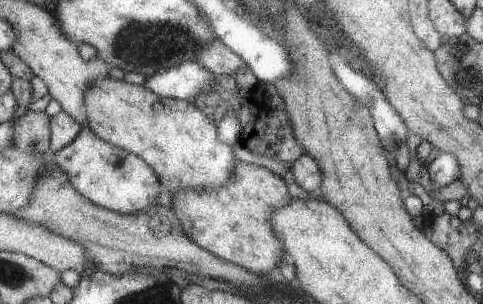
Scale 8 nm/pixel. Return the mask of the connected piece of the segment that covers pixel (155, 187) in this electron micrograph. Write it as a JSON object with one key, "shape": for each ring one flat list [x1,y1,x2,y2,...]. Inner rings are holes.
{"shape":[[65,110,52,117,51,129,51,149,55,152,54,159,57,165,68,173,72,184,87,199,122,214,134,214,155,207,155,199,157,199,159,192,164,189,163,183,161,183,154,167,151,167,143,158,112,143,107,143,92,128,83,126]]}

